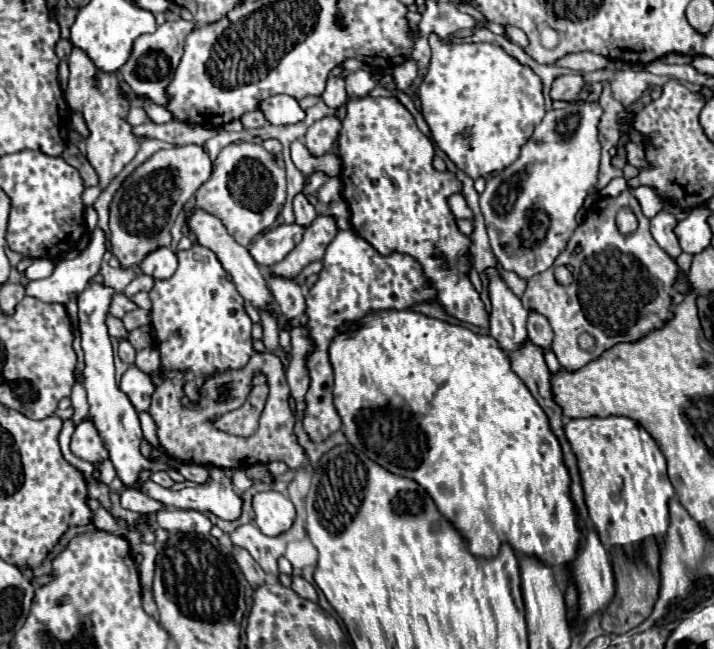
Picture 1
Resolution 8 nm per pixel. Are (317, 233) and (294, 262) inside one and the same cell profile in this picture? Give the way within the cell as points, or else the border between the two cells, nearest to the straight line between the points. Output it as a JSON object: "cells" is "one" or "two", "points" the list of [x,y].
{"cells":"one","points":[[304,246]]}

